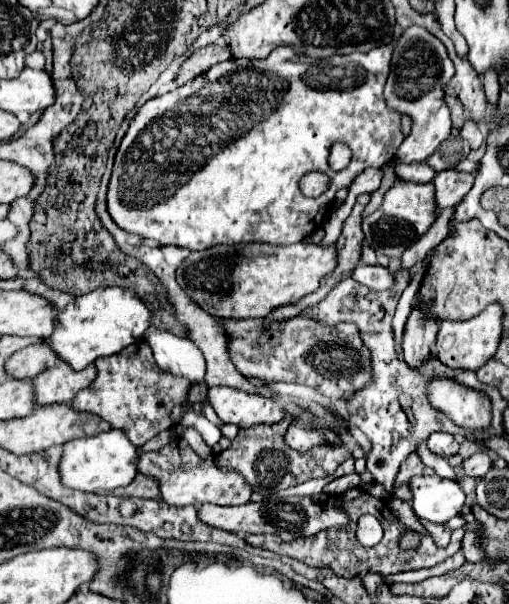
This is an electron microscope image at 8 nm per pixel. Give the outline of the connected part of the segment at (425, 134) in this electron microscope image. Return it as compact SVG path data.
M411 25L401 33L393 49L391 73L383 93L385 105L389 105L389 109L411 117L411 133L401 143L397 151L397 161L423 163L451 135L451 113L445 105L443 87L451 81L453 75L455 67L447 55L445 45L437 37L433 37L425 27Z

